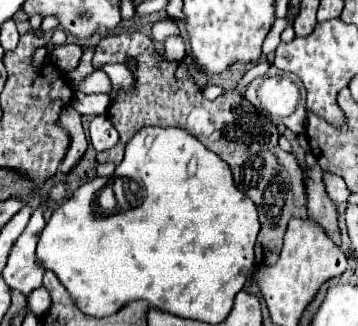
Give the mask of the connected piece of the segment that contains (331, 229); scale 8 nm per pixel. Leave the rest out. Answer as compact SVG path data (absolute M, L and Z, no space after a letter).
M307 153L307 167L309 167L309 177L305 179L305 185L307 185L307 197L309 197L307 201L309 217L323 227L323 231L327 233L329 239L333 239L335 245L339 245L341 239L339 239L339 227L337 227L337 211L325 193L325 185L321 179L323 171L313 153Z

